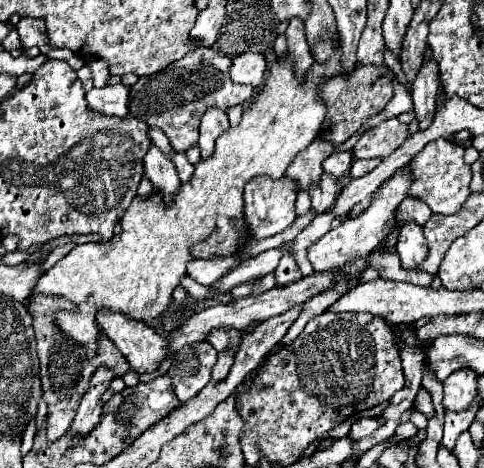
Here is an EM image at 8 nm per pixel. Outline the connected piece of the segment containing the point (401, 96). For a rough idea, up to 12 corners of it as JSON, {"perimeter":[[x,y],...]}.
{"perimeter":[[394,79],[394,97],[378,117],[368,119],[370,127],[386,117],[412,111],[410,93]]}

